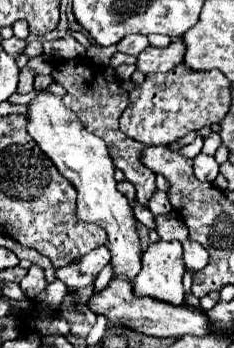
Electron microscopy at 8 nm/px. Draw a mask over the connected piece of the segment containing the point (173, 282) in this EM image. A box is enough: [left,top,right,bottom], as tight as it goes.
[133,241,194,305]

